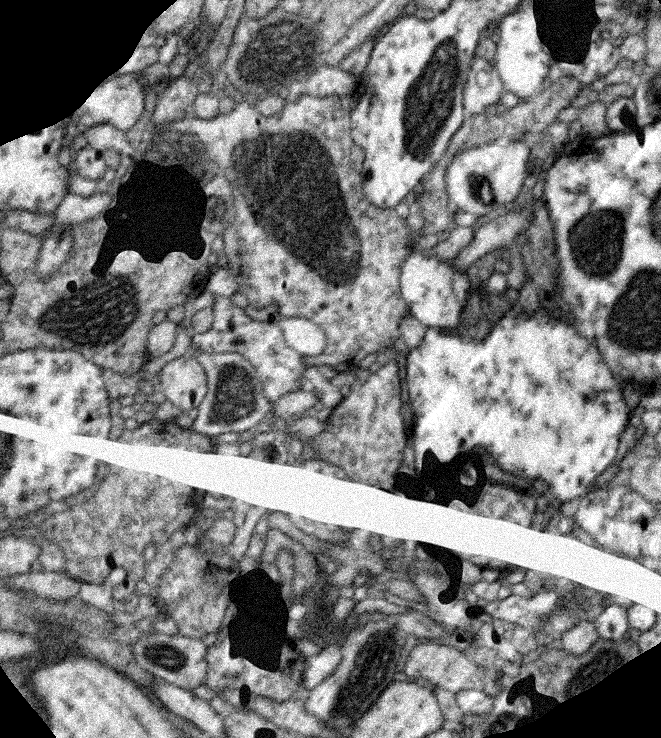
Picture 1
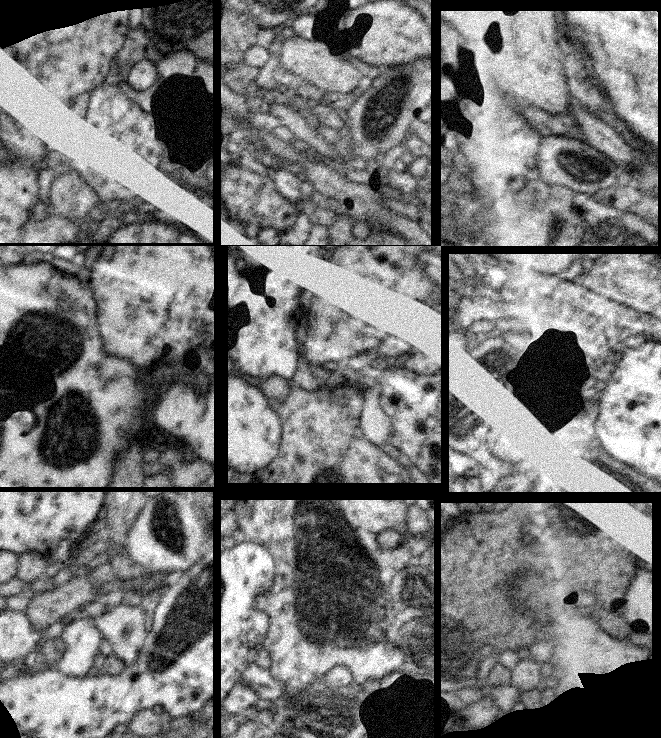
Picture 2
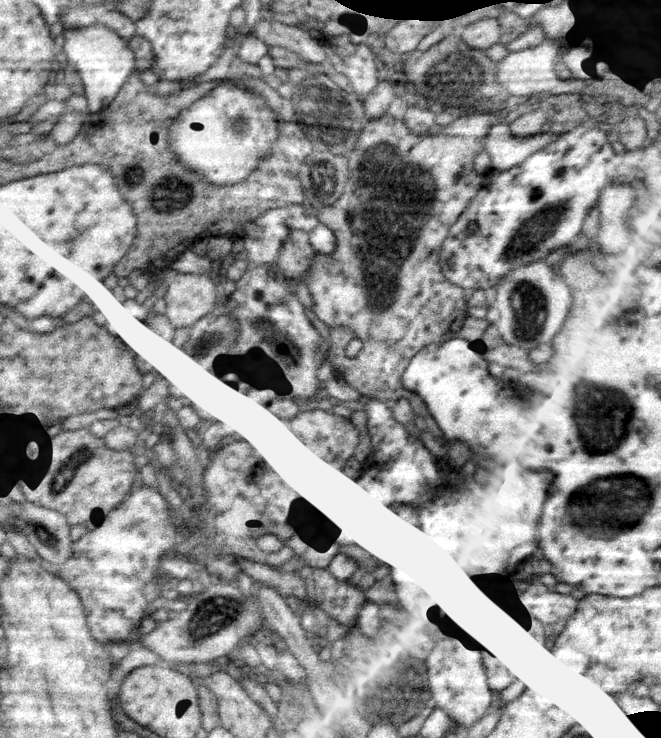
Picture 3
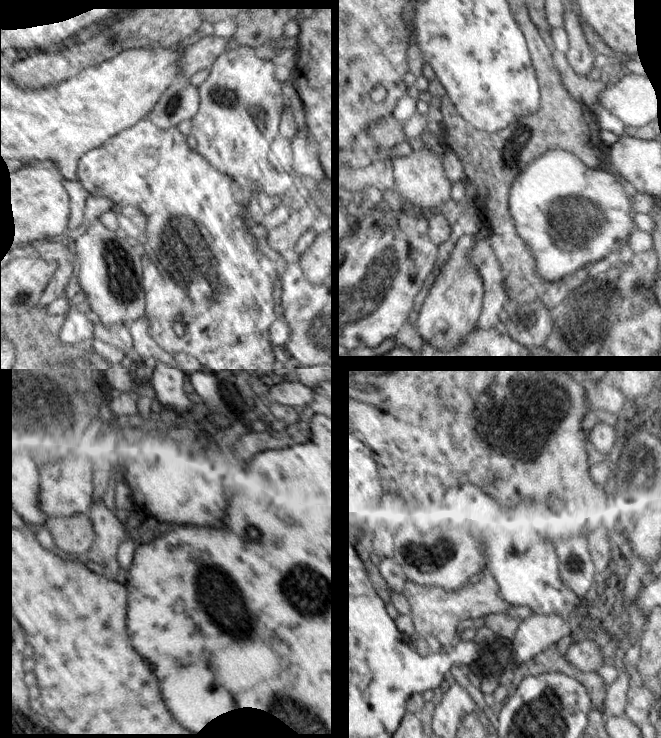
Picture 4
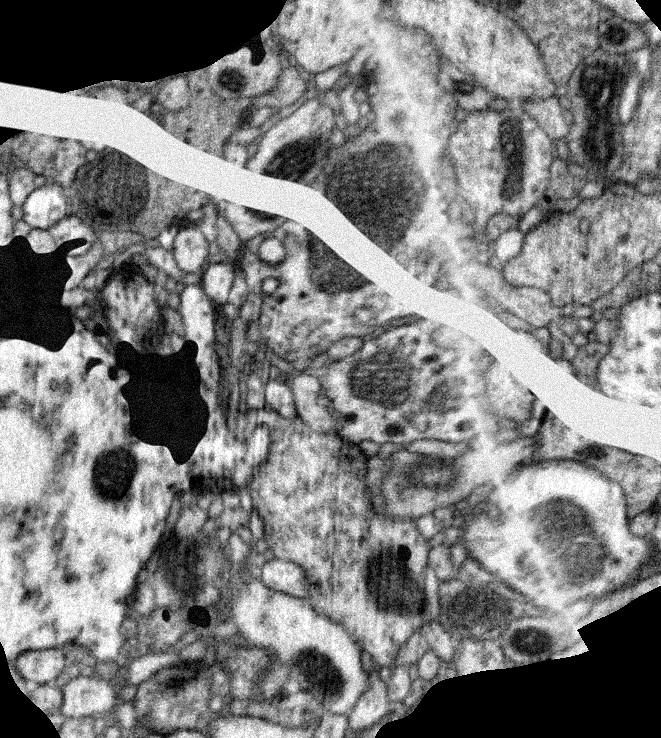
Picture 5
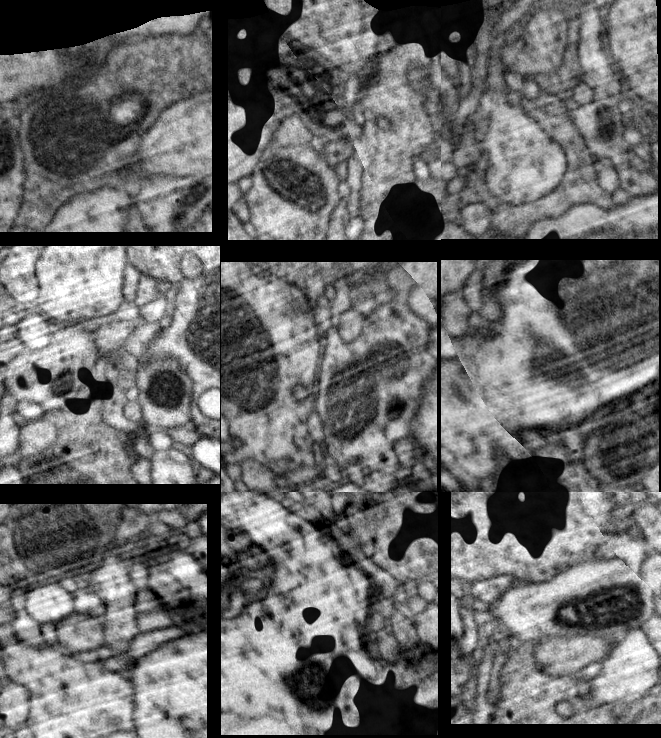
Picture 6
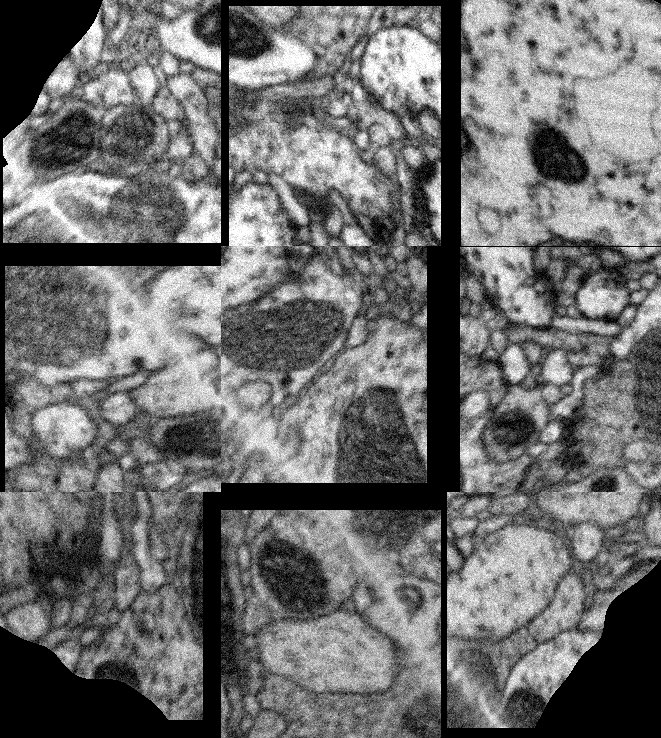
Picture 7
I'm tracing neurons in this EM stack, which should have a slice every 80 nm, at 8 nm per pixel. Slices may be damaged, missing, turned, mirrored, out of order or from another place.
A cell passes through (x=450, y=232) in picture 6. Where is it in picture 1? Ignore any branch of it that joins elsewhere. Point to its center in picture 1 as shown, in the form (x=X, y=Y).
(x=182, y=381)

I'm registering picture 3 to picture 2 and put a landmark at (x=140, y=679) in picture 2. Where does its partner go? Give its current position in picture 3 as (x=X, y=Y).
(x=612, y=177)

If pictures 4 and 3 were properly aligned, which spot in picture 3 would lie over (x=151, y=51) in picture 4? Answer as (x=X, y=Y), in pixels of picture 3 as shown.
(x=0, y=564)

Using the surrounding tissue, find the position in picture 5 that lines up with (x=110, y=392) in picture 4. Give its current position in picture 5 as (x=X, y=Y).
(x=171, y=239)

